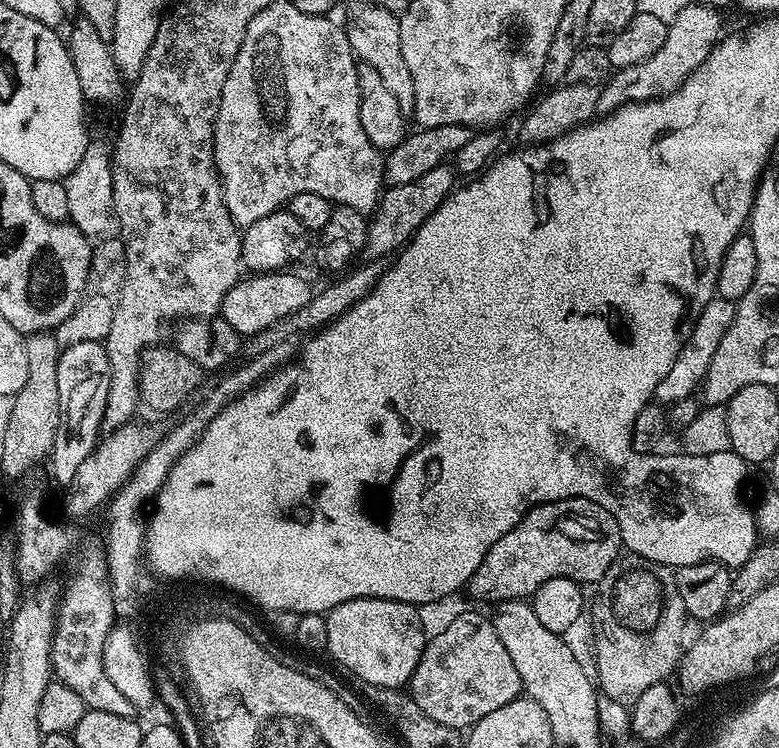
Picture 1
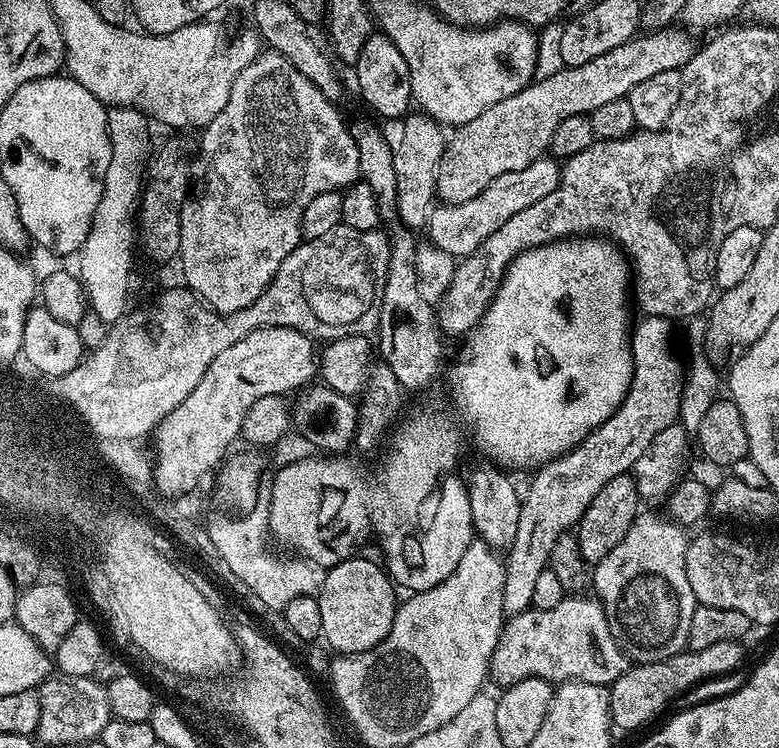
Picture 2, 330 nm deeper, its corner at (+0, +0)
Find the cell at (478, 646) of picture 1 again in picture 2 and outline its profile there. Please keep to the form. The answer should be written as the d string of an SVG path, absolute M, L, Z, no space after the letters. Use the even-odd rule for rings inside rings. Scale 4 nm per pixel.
M568 594L562 602L558 602L558 606L550 606L550 610L531 607L527 612L507 617L496 648L492 651L490 676L493 681L496 679L500 686L520 682L522 678L531 676L553 682L581 680L610 686L623 672L627 672L629 667L630 661L614 638L599 600L588 594Z

